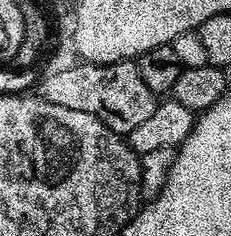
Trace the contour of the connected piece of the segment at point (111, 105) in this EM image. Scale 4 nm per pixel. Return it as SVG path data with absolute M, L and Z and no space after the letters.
M119 60L113 64L89 64L76 62L73 68L60 68L49 76L41 75L38 80L38 94L54 106L67 106L70 110L82 110L94 114L110 130L127 134L134 126L150 118L158 103L157 93L142 82L136 60Z

